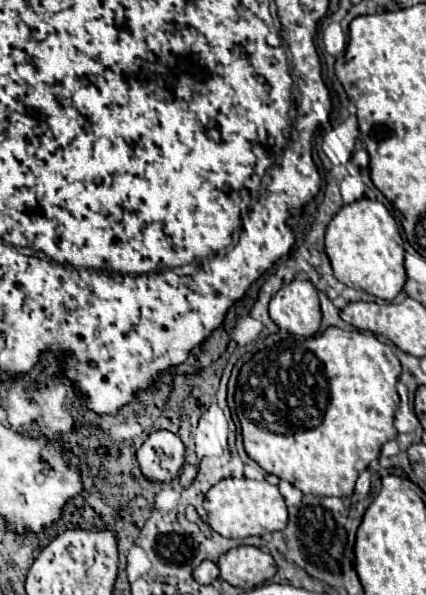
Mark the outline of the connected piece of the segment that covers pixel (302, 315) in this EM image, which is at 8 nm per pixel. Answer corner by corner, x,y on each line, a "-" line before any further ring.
292,280
270,300
270,318
278,328
298,336
314,336
320,328
318,290
310,280

